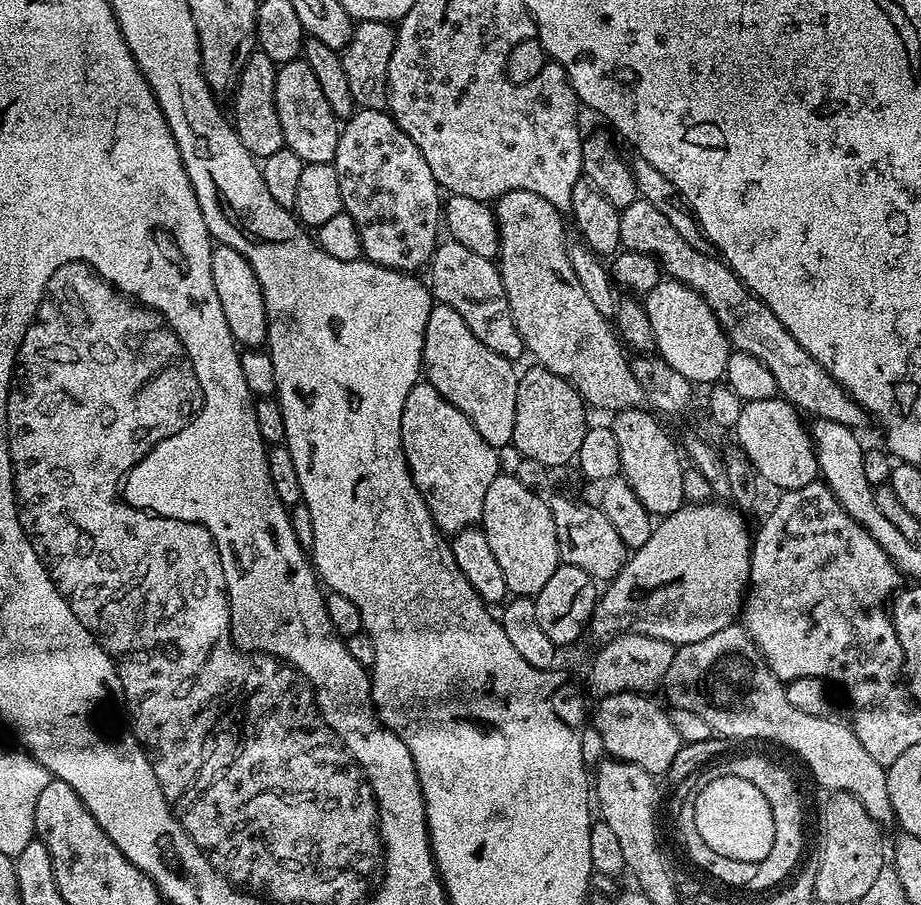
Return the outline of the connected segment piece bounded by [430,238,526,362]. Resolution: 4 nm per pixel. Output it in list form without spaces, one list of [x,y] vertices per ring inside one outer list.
[[[448,238],[445,244],[444,241],[437,243],[430,261],[431,268],[430,291],[433,297],[439,303],[450,306],[450,310],[458,310],[462,322],[470,326],[470,334],[474,334],[482,346],[490,346],[494,354],[502,354],[502,358],[513,362],[519,361],[520,355],[525,355],[522,334],[518,334],[518,326],[514,326],[500,269],[493,261],[482,258],[482,254],[474,254],[474,250],[466,250],[466,246]]]

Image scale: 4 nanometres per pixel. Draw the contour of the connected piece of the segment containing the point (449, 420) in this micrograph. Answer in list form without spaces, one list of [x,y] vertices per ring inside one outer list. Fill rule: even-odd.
[[[418,382],[410,394],[406,394],[406,406],[402,410],[402,446],[414,486],[418,486],[441,532],[455,534],[479,525],[486,490],[490,490],[490,482],[502,472],[497,449],[486,442],[486,438],[474,430],[474,422],[470,422],[462,410],[450,406],[432,384]]]

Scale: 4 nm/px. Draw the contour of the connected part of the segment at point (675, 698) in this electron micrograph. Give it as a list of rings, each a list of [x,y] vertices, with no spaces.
[[[734,622],[718,630],[718,634],[710,634],[710,638],[702,638],[702,642],[679,645],[672,653],[670,670],[664,676],[662,688],[663,691],[668,691],[669,705],[694,710],[694,714],[699,714],[700,717],[706,718],[706,722],[710,722],[717,737],[773,740],[774,743],[789,748],[812,771],[813,778],[822,787],[828,788],[829,793],[849,792],[854,798],[858,798],[858,802],[862,802],[862,806],[866,806],[866,812],[877,824],[887,826],[888,823],[893,823],[886,769],[874,762],[874,758],[870,758],[866,746],[858,742],[855,732],[847,723],[839,724],[836,720],[828,720],[827,715],[802,714],[802,710],[790,706],[790,698],[786,698],[785,681],[779,680],[772,673],[764,655],[756,649],[756,643],[749,638],[747,630],[739,623]]]

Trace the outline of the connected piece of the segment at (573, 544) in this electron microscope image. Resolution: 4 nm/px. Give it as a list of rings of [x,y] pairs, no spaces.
[[[572,496],[547,497],[550,514],[554,518],[554,534],[558,534],[558,554],[561,564],[578,566],[578,570],[586,570],[593,580],[607,582],[613,580],[624,568],[630,550],[618,538],[618,530],[610,526],[610,518],[595,503],[583,504]]]

